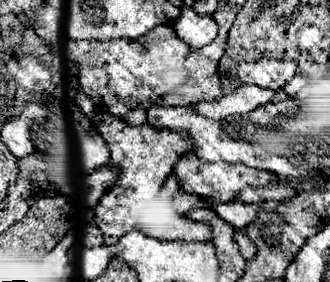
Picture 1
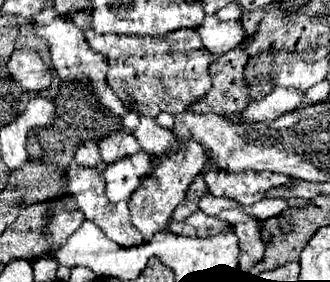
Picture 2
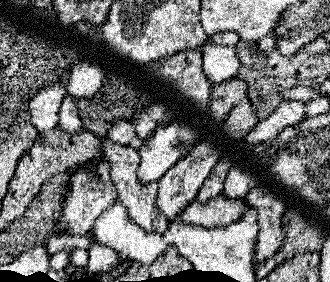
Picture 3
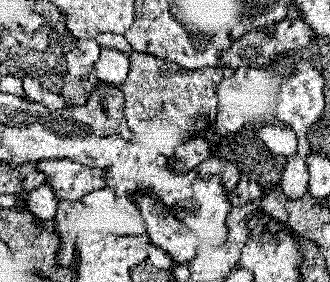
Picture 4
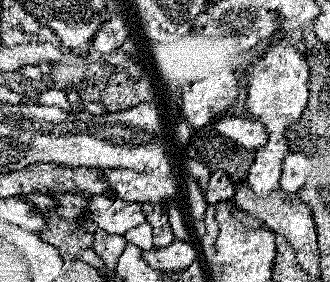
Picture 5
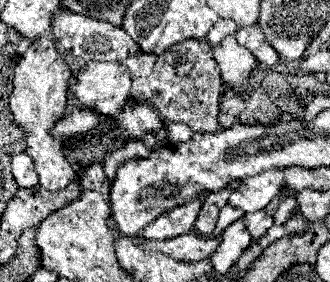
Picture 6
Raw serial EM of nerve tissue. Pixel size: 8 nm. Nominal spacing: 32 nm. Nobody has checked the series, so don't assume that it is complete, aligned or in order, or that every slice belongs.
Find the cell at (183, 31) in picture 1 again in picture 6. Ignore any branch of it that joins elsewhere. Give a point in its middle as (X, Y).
(237, 63)

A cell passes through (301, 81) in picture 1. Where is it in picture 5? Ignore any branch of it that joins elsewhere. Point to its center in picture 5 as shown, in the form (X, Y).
(54, 97)

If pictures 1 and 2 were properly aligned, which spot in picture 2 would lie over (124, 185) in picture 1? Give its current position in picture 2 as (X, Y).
(151, 176)

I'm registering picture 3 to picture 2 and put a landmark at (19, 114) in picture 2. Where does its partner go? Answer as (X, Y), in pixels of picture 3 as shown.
(61, 82)

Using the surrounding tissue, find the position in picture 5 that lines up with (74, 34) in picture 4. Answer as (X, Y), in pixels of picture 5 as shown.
(108, 11)

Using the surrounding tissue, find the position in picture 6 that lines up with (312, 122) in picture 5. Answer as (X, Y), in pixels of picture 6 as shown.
(7, 124)

